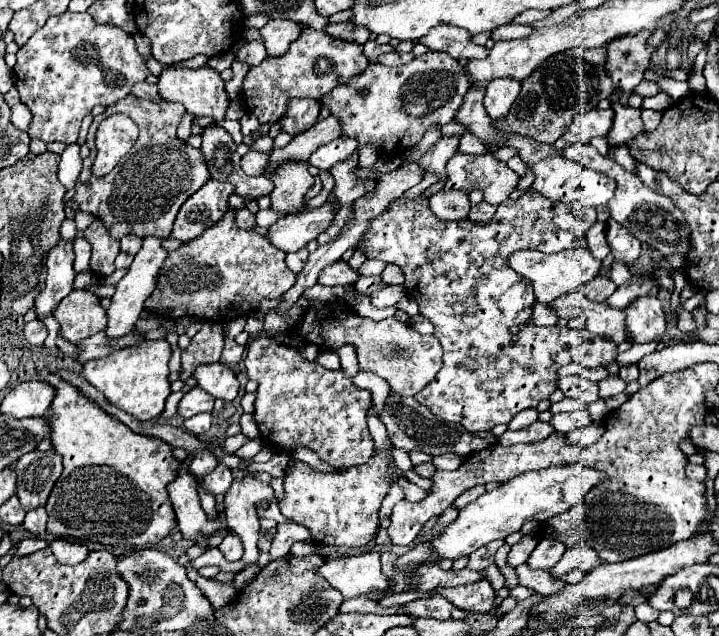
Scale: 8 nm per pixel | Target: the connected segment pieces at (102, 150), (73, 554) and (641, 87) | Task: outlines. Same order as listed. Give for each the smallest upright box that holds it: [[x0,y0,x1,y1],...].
[[92,114,138,175],[50,540,88,566],[634,80,660,98]]

